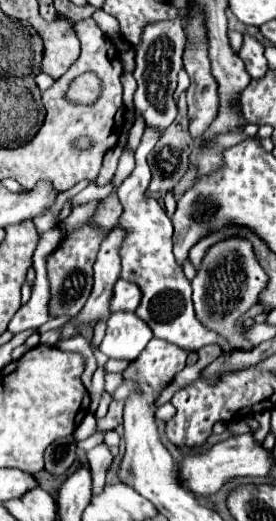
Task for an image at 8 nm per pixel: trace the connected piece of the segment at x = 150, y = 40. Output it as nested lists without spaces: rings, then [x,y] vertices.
[[[171,19],[171,21],[159,21],[157,25],[145,25],[143,37],[139,45],[133,47],[135,51],[135,71],[133,77],[137,79],[137,91],[135,91],[135,109],[143,115],[145,123],[151,127],[159,127],[161,131],[171,125],[171,121],[177,115],[177,105],[173,101],[173,91],[177,87],[177,73],[183,69],[183,49],[185,49],[187,37],[183,31],[183,21]]]

